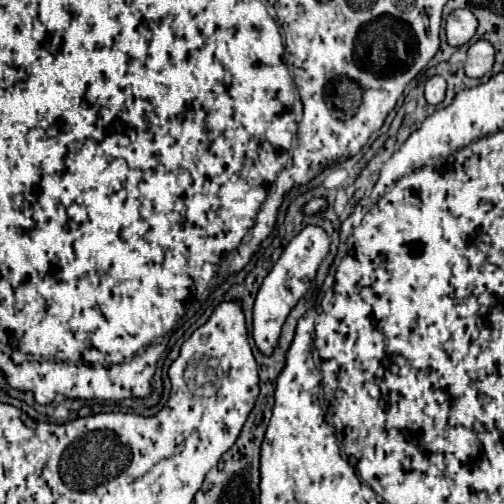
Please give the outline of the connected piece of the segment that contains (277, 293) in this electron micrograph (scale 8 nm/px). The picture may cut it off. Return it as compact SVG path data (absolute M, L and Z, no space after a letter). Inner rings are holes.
M306 226L298 236L294 236L290 240L290 244L284 248L282 256L278 258L278 262L274 264L270 274L264 278L264 282L256 294L254 322L252 322L254 342L264 354L272 354L274 346L278 344L280 330L282 330L286 316L298 304L298 300L308 292L312 280L316 278L316 270L328 252L330 252L330 238L324 232L324 228Z

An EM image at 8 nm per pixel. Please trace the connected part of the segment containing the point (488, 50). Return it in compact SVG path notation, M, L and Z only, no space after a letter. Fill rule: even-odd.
M478 40L468 50L468 60L464 64L466 76L470 78L482 78L486 72L492 70L494 64L494 46L486 40Z

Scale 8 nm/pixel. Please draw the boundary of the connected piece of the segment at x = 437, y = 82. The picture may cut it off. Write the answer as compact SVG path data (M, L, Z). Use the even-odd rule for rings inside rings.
M432 76L428 78L426 86L424 86L424 98L428 104L438 106L444 100L446 94L446 80L442 76Z

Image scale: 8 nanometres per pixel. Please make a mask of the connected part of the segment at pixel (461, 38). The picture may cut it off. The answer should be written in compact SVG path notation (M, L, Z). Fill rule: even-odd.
M454 10L446 20L446 38L450 46L462 46L476 34L478 20L470 10Z

